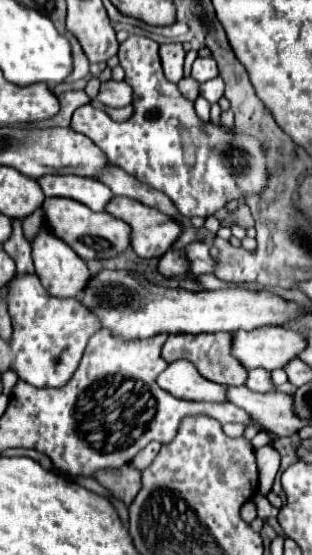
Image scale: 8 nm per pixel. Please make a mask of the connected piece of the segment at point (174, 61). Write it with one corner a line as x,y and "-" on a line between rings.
165,43
159,47
163,71
169,81
177,83
183,77
183,59
185,59
185,49
181,43

